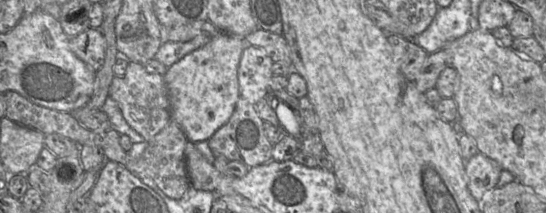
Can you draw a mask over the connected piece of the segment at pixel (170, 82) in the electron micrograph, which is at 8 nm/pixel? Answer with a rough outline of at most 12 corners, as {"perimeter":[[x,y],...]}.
{"perimeter":[[221,31],[167,68],[172,121],[208,141],[240,98],[243,38]]}

